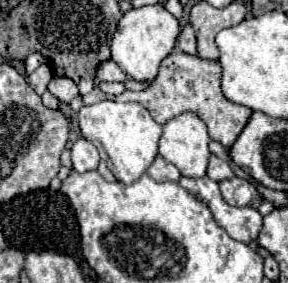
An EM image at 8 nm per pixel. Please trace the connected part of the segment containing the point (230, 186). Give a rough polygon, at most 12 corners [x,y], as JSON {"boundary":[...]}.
{"boundary":[[239,177],[219,183],[225,203],[239,205],[235,191],[245,181]]}

